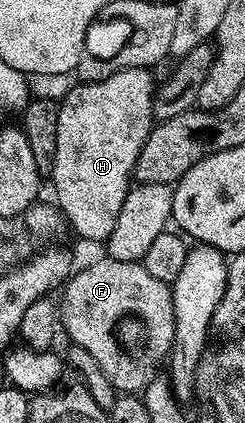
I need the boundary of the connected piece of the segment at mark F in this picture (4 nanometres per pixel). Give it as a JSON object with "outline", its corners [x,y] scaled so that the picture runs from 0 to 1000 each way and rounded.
{"outline":[[[441,605],[322,638],[261,669],[241,702],[241,761],[261,787],[282,787],[278,806],[388,842],[482,927],[588,924],[706,830],[714,738],[694,669],[633,662],[571,619],[486,619]]]}

